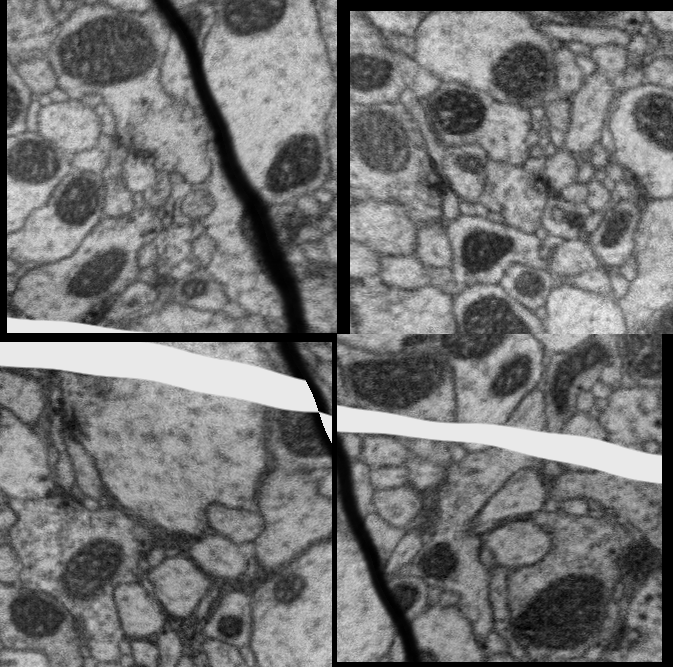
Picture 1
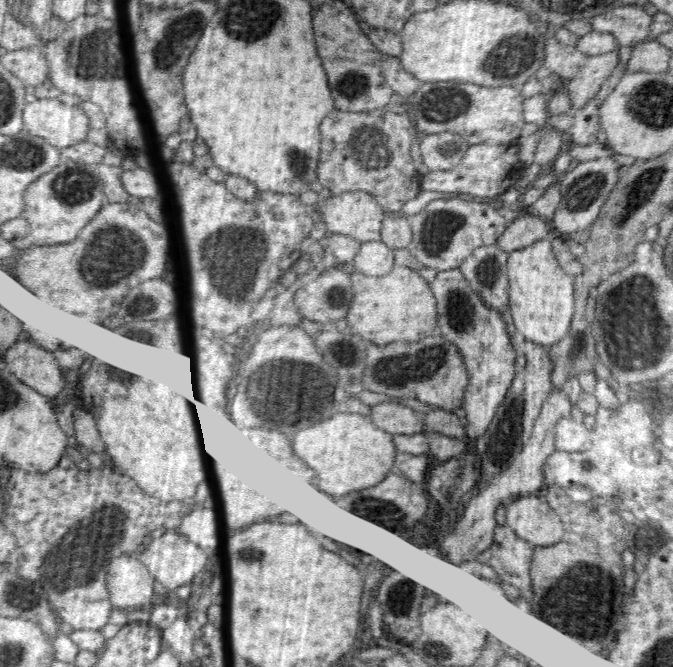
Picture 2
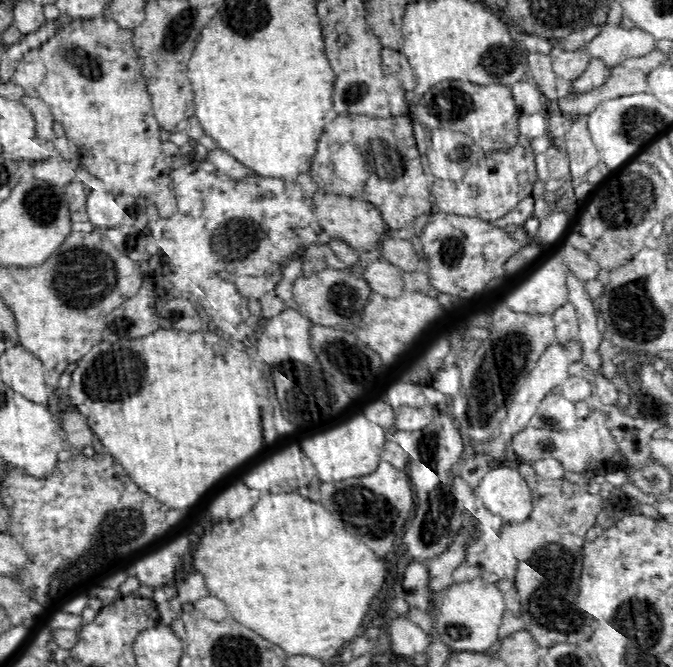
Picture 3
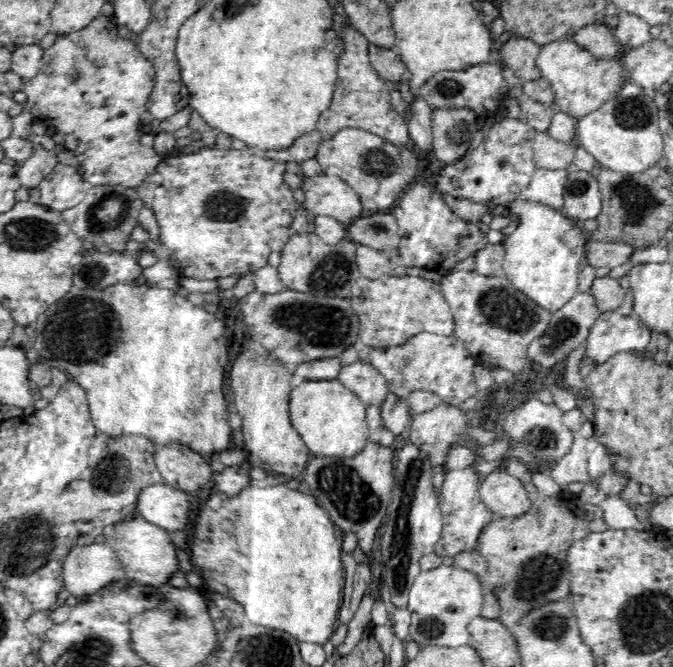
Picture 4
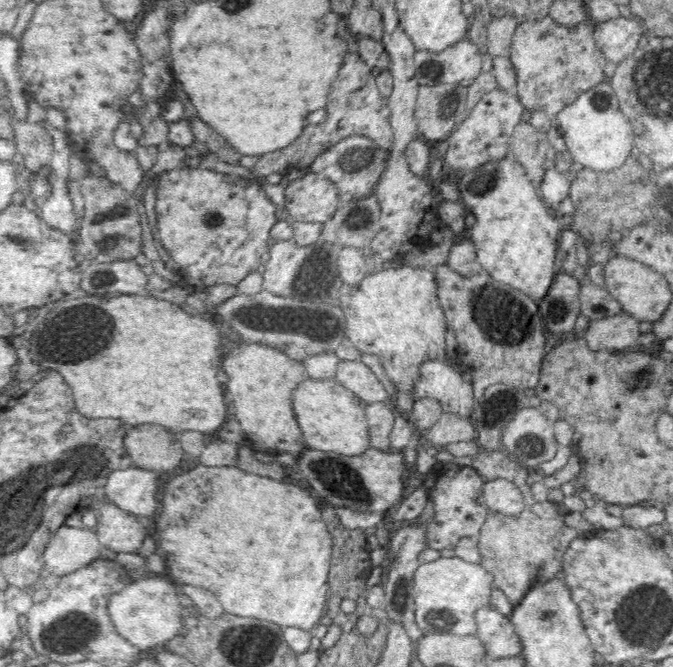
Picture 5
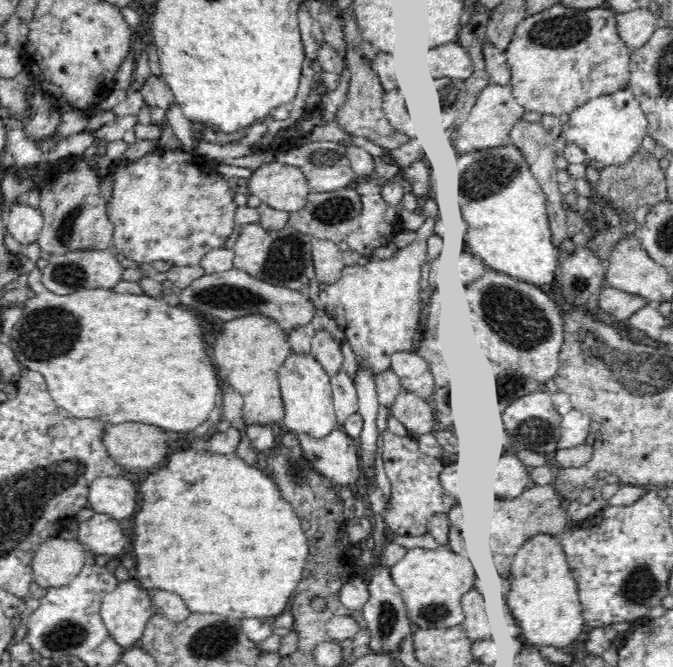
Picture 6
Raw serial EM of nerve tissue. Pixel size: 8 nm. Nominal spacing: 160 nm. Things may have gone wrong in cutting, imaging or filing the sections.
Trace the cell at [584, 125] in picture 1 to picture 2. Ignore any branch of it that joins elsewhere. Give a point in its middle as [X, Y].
[595, 70]

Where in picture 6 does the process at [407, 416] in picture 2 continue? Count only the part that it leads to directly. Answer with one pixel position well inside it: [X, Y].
[329, 353]

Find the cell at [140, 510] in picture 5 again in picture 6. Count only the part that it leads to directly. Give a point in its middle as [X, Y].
[114, 497]

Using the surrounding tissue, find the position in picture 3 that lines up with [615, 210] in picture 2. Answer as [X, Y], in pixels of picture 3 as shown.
[621, 216]

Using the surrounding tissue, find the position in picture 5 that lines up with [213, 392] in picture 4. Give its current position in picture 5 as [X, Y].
[214, 391]

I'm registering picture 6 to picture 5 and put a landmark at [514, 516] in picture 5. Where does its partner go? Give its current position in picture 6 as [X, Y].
[524, 503]

